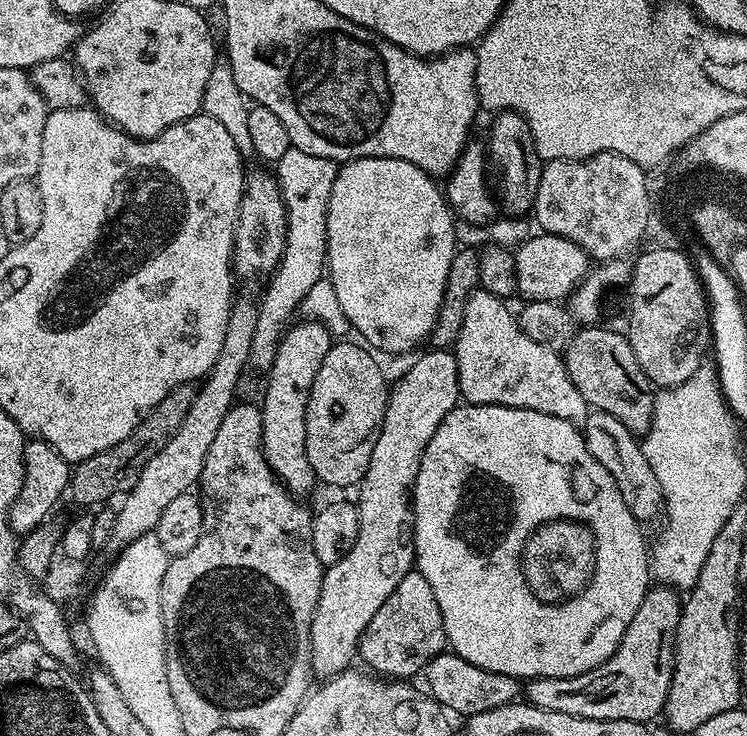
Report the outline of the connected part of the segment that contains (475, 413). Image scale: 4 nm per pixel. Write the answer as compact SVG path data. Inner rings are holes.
M465 403L450 414L446 414L434 438L430 438L430 446L426 446L422 454L422 466L418 470L418 478L412 491L412 526L416 542L414 564L422 578L430 582L434 598L438 598L438 610L442 610L442 622L446 626L451 651L474 666L482 666L482 670L517 678L570 678L586 674L602 666L602 662L606 662L614 654L614 650L618 650L618 642L622 642L622 634L626 634L630 618L638 614L638 606L642 606L642 598L646 598L650 587L650 548L647 543L644 545L645 529L623 502L614 478L587 449L584 433L577 425L562 418L554 418L550 414L538 414L538 410L507 408L497 404ZM567 516L580 516L580 520L588 520L588 524L596 528L596 540L600 540L600 568L596 568L596 580L592 580L592 588L588 588L588 592L584 592L584 596L580 596L576 604L564 604L564 608L540 608L540 604L536 604L536 600L528 596L528 588L524 588L524 580L520 580L520 572L516 572L516 552L520 552L520 544L533 539L539 533L536 531L539 530L540 524L555 525Z

